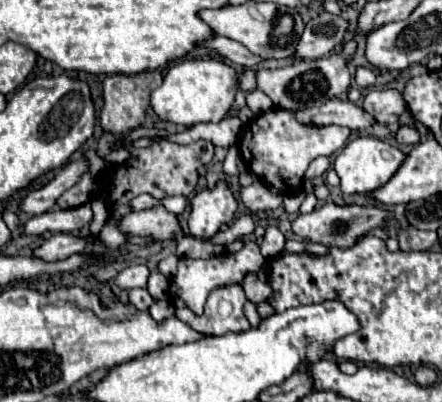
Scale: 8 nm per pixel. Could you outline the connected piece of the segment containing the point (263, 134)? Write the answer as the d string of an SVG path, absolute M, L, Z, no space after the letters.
M270 110L246 124L238 148L244 162L258 178L262 178L282 196L292 196L302 188L302 180L308 164L322 152L336 152L344 148L348 138L350 138L350 128L302 126L300 122L294 122L294 118L290 118L288 110Z

